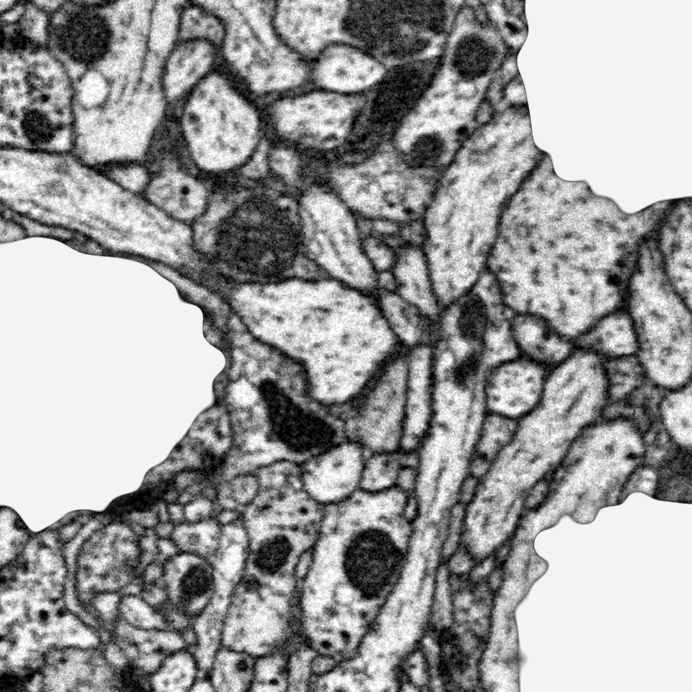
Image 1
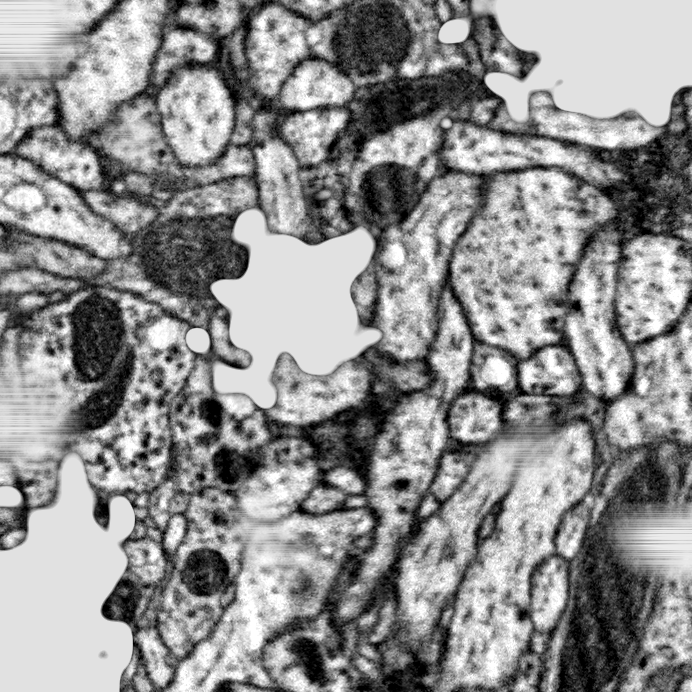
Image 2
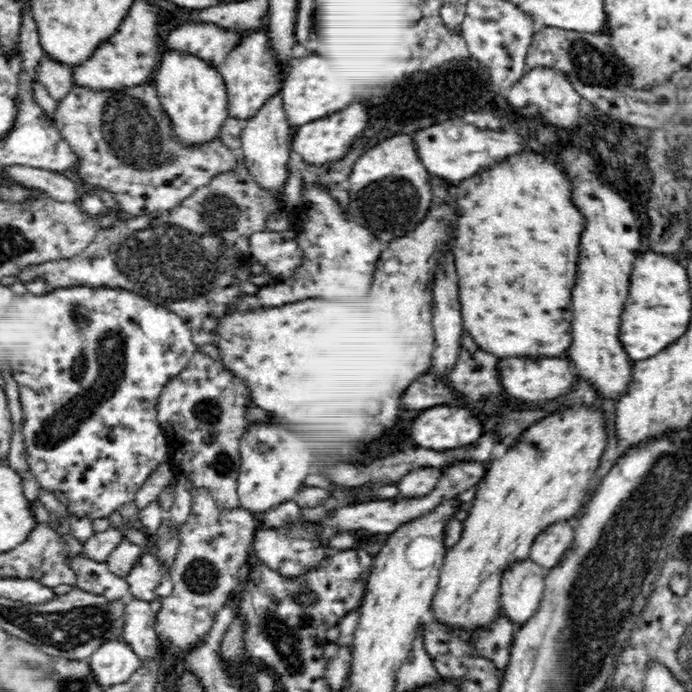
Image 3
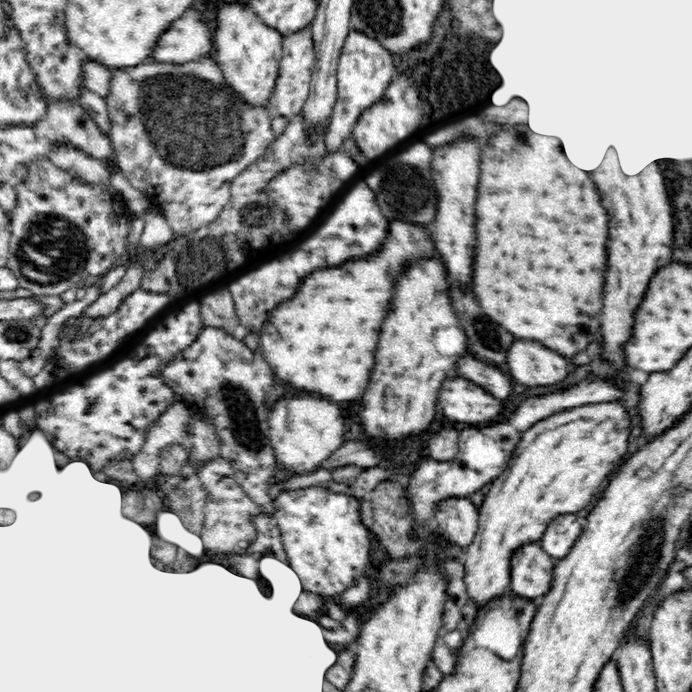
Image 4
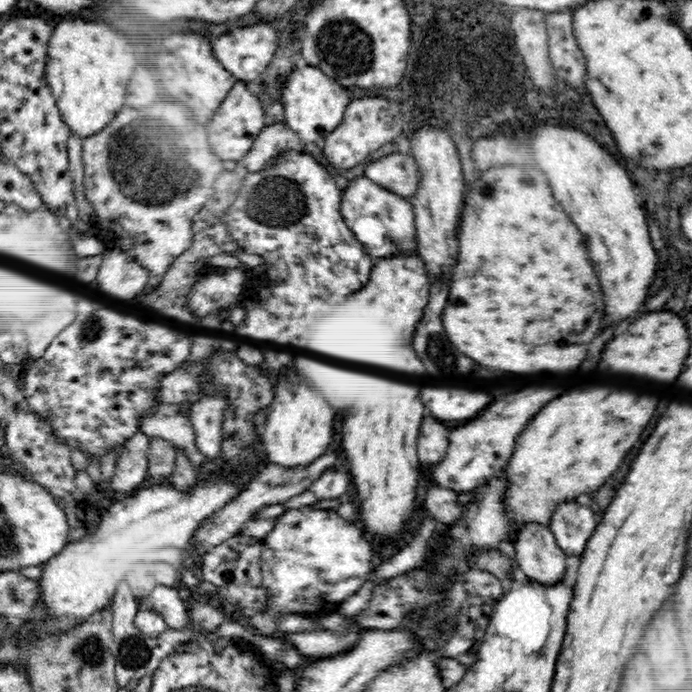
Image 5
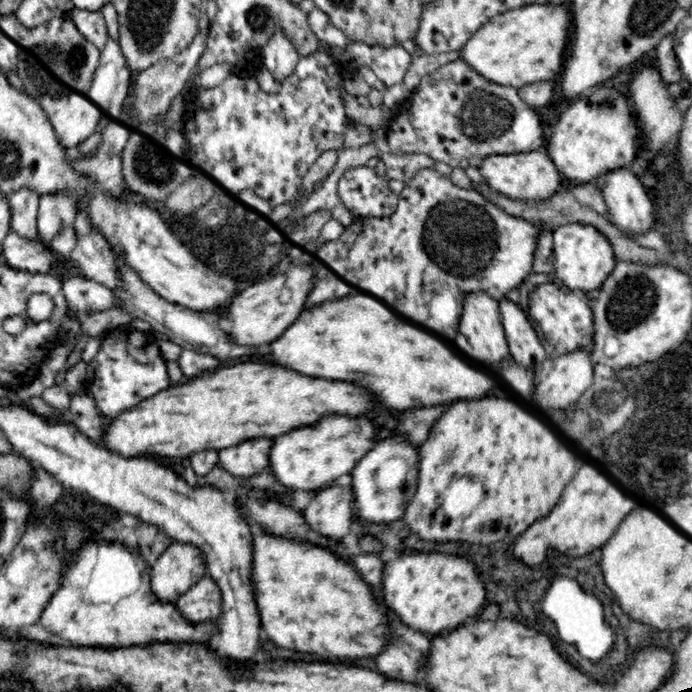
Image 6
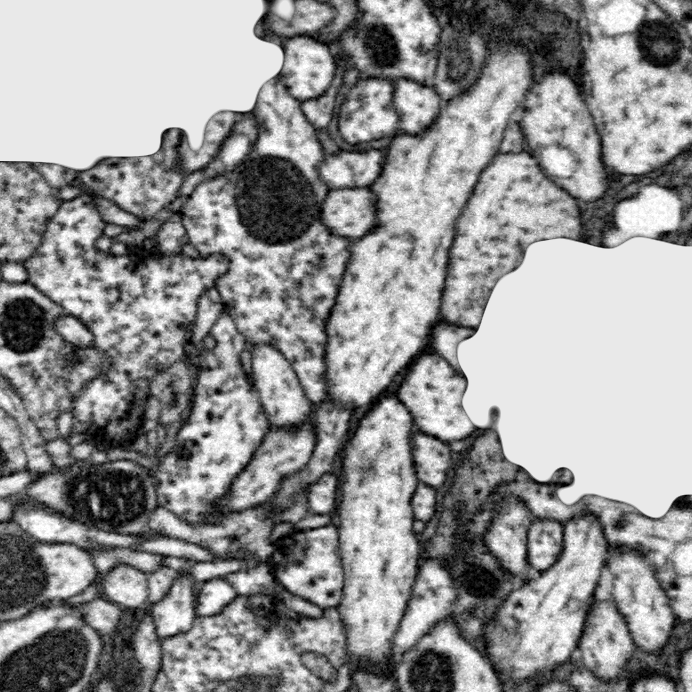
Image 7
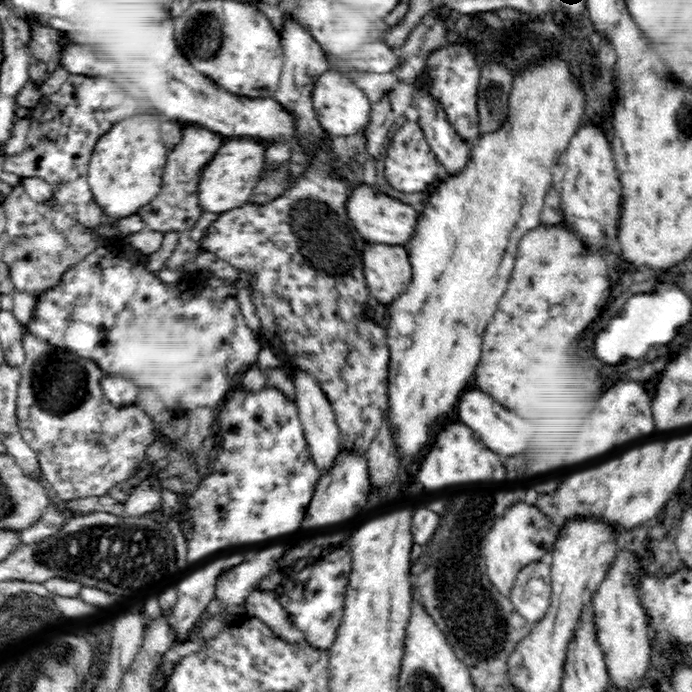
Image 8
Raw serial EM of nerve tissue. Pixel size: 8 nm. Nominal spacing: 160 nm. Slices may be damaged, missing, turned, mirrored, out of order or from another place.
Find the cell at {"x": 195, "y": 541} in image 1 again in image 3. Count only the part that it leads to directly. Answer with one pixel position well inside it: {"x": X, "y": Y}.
{"x": 146, "y": 576}

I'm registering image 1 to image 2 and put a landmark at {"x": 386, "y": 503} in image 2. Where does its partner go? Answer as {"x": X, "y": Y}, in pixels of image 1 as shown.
{"x": 430, "y": 471}

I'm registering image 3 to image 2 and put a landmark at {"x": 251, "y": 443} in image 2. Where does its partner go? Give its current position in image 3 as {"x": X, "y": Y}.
{"x": 247, "y": 440}

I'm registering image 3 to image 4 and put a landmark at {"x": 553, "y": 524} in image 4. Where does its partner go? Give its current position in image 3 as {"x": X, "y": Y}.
{"x": 537, "y": 531}

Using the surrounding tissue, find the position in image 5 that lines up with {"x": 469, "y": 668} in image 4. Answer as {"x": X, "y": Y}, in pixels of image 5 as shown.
{"x": 500, "y": 662}

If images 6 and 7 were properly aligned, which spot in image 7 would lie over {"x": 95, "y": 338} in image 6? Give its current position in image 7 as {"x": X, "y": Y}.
{"x": 271, "y": 590}

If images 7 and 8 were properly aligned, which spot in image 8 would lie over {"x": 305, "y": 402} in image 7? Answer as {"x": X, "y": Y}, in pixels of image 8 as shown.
{"x": 345, "y": 472}

